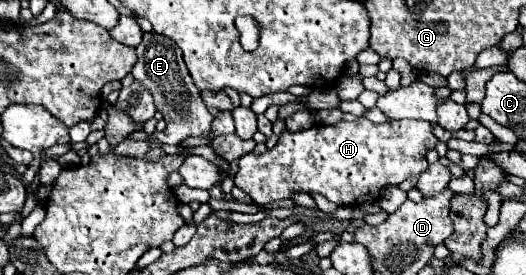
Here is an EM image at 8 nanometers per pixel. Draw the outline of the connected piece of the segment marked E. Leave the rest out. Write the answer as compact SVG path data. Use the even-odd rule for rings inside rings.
M152 32L152 34L144 34L142 44L136 48L136 54L138 54L138 62L134 64L132 74L152 92L156 108L164 114L164 120L168 124L164 136L154 136L154 140L164 144L178 144L188 136L208 136L212 114L208 112L206 104L202 102L200 90L196 88L192 76L188 74L180 48L170 38Z

